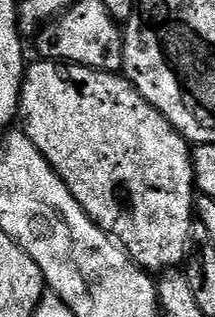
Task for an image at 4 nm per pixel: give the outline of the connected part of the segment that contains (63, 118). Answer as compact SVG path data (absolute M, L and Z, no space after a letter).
M53 60L31 61L27 65L26 73L22 75L22 91L18 97L17 117L20 119L20 128L26 134L36 148L48 160L48 164L64 180L68 192L76 196L80 208L101 228L105 234L109 234L119 246L123 246L128 251L131 258L147 272L170 272L175 268L181 267L187 261L188 249L186 245L190 242L190 225L196 222L196 183L194 181L194 165L190 159L192 153L191 143L187 142L174 125L165 118L140 92L132 83L121 73L111 72L109 70L96 70L92 66L75 66L73 64L63 64Z

